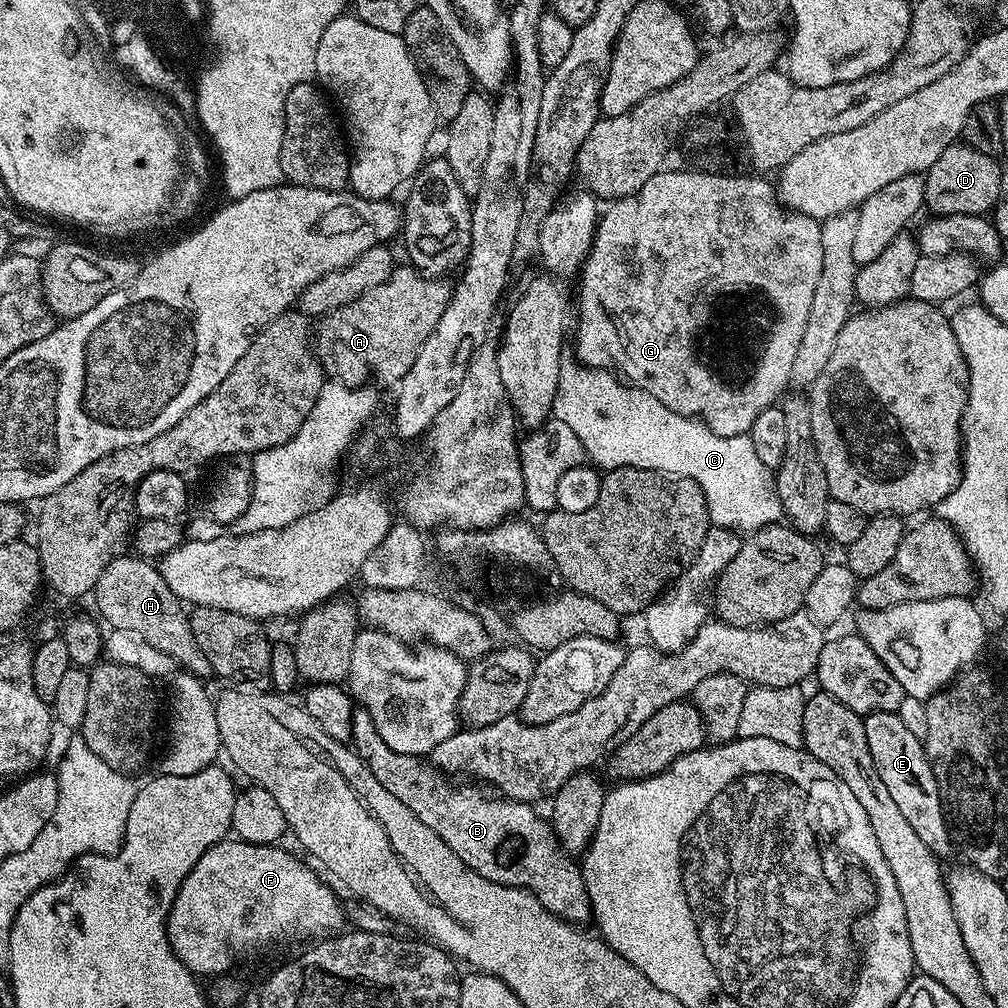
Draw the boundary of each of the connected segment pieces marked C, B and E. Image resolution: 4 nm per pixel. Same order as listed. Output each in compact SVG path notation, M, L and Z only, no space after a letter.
M575 358L568 359L563 361L558 374L552 416L566 422L566 426L578 434L585 457L597 469L641 468L662 472L665 476L688 476L702 490L708 507L708 519L715 527L731 528L735 532L744 530L743 533L750 534L781 521L783 508L776 490L775 475L758 459L758 454L754 454L754 446L750 446L747 435L714 434L703 420L679 416L674 410L662 406L654 394L646 394L646 390L623 383L619 376L599 368L585 367Z
M356 706L353 712L350 744L370 774L374 774L374 778L378 778L378 782L418 818L418 822L430 826L430 830L434 830L470 870L482 874L482 878L490 882L525 888L560 920L577 926L592 920L590 898L577 861L560 847L551 823L545 817L543 820L532 804L509 800L499 794L487 796L483 787L472 782L455 788L448 781L451 779L427 759L390 750L390 746L378 738L374 722L365 708Z
M869 712L864 716L864 725L866 746L870 750L870 758L874 758L874 770L878 770L878 778L882 778L891 800L906 817L906 822L910 822L914 834L918 834L918 838L930 846L936 857L945 858L950 855L954 852L950 839L950 821L940 800L940 787L934 778L923 740L910 734L898 712Z

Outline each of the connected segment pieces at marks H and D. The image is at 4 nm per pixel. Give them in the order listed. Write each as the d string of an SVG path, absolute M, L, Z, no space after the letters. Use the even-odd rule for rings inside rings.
M125 554L113 559L98 578L92 591L93 598L100 612L99 617L106 624L108 622L111 629L134 630L150 646L162 650L175 663L181 663L189 675L205 682L215 677L210 660L202 654L194 638L191 617L183 601L167 585L159 567L145 557Z
M957 142L942 150L938 162L923 173L924 203L929 213L936 216L953 216L954 214L970 214L978 216L988 214L1001 203L1000 187L1004 184L1004 176L1000 173L1001 161L995 156L982 154L982 150L974 150L968 144Z

